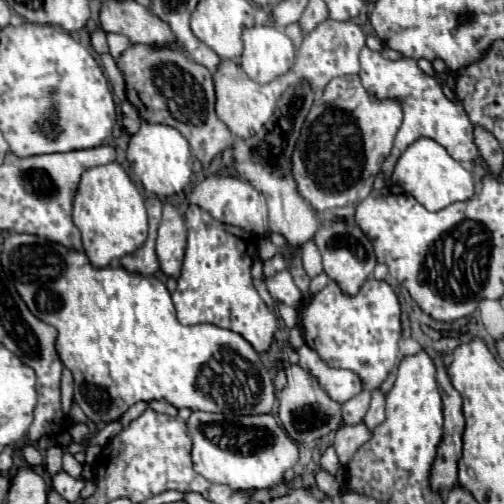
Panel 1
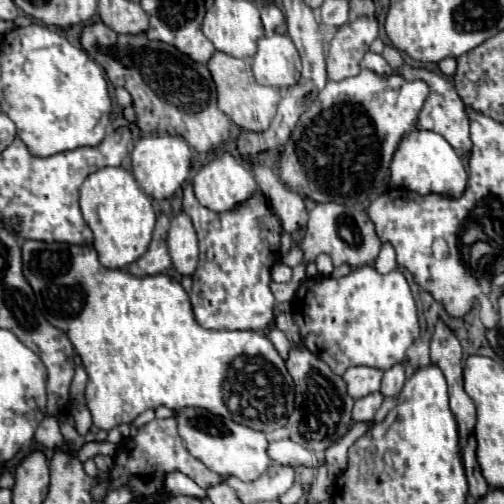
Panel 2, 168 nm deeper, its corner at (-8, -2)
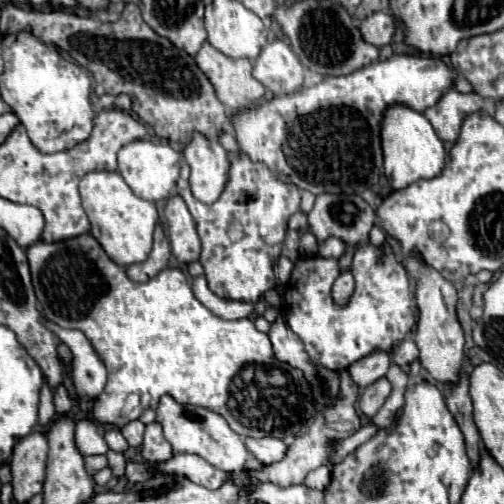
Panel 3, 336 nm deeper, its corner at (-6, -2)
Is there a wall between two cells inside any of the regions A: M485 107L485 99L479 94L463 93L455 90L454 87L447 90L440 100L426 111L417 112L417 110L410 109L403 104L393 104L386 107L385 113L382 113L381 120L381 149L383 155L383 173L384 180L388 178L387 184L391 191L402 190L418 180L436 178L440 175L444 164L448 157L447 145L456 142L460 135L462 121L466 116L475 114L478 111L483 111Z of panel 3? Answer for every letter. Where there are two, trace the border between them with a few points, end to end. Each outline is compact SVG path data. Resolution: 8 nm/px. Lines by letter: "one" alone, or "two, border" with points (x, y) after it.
A: two, border (423, 113), (435, 134), (446, 145)

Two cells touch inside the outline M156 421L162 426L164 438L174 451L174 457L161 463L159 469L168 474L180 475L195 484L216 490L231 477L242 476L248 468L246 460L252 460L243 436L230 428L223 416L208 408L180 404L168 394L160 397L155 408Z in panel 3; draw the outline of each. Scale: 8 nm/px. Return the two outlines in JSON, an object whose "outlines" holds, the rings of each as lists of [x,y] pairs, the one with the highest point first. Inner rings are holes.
{"outlines":[[[[168,394],[160,397],[155,412],[155,422],[162,426],[164,438],[168,440],[175,454],[197,454],[211,466],[227,472],[230,477],[242,476],[248,468],[246,460],[250,461],[252,457],[246,449],[243,436],[236,434],[220,414],[208,408],[180,404]]],[[[175,454],[174,457],[161,463],[159,469],[168,474],[180,475],[195,484],[216,490],[223,486],[230,476],[224,470],[211,466],[209,462],[197,454]]]]}

